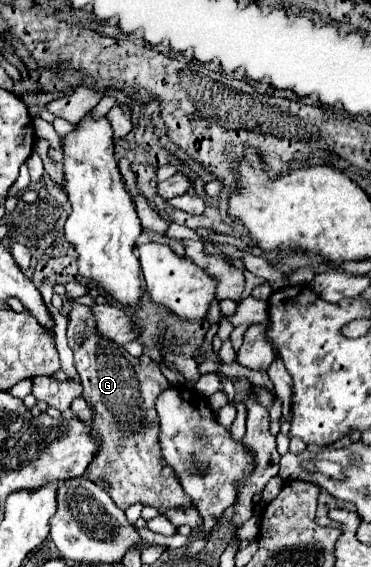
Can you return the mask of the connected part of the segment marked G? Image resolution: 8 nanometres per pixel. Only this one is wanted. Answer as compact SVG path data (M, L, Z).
M66 298L64 302L72 304L66 330L68 346L74 352L74 364L84 386L84 398L94 408L92 426L96 428L96 432L100 432L104 440L104 448L94 456L92 464L88 466L88 478L100 484L112 496L114 504L120 510L126 510L134 502L154 506L158 512L192 504L192 500L188 500L188 494L180 488L176 472L172 472L160 452L160 422L154 404L160 392L172 386L162 374L160 364L148 354L134 358L124 350L124 346L102 338L96 330L96 320L90 306L74 304L72 298Z

